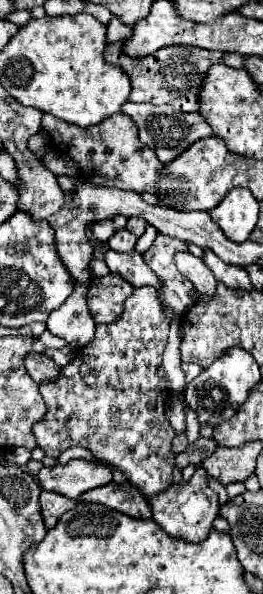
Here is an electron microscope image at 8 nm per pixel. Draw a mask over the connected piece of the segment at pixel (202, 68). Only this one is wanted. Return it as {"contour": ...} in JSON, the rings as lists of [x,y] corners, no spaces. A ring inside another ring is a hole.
{"contour":[[[122,41],[108,43],[104,51],[104,59],[108,63],[120,65],[132,83],[130,101],[134,103],[154,103],[154,105],[172,105],[176,111],[200,111],[200,87],[208,75],[208,69],[216,63],[222,63],[220,51],[208,51],[200,47],[162,47],[160,51],[146,55],[144,59],[132,59],[120,51]]]}

